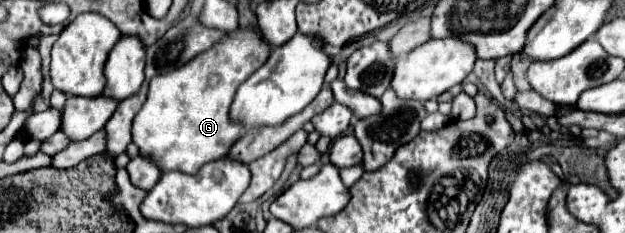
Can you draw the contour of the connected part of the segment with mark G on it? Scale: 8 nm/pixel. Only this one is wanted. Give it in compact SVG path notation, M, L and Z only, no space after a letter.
M238 27L176 71L156 75L150 81L146 103L132 125L132 141L140 147L140 153L150 155L162 171L182 171L188 175L196 175L202 165L226 157L232 141L244 133L242 125L228 115L234 93L266 63L270 51L260 31Z

